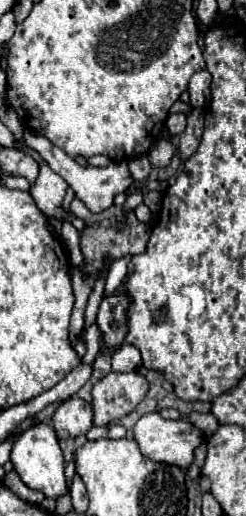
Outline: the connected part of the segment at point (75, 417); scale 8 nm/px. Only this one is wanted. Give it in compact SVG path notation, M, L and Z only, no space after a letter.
M70 397L58 405L52 415L52 423L58 439L86 435L92 427L92 407L78 397Z

